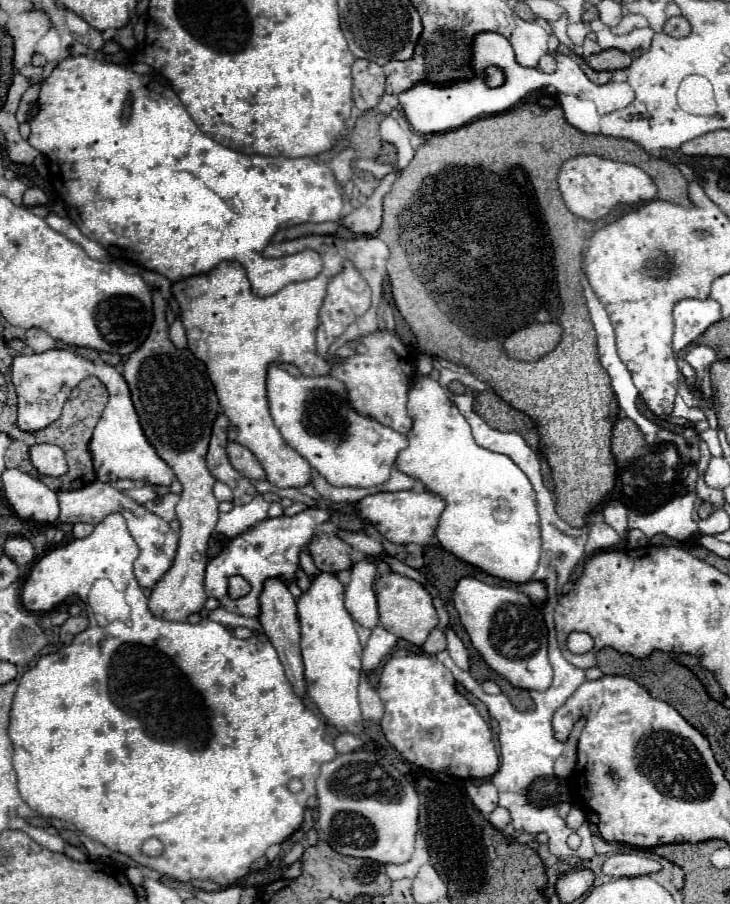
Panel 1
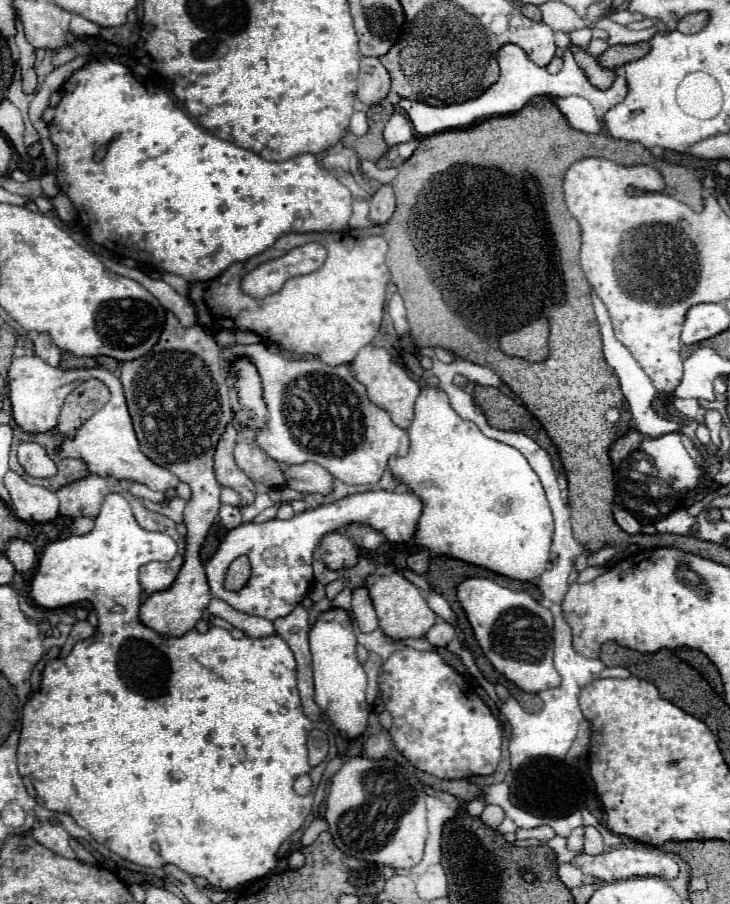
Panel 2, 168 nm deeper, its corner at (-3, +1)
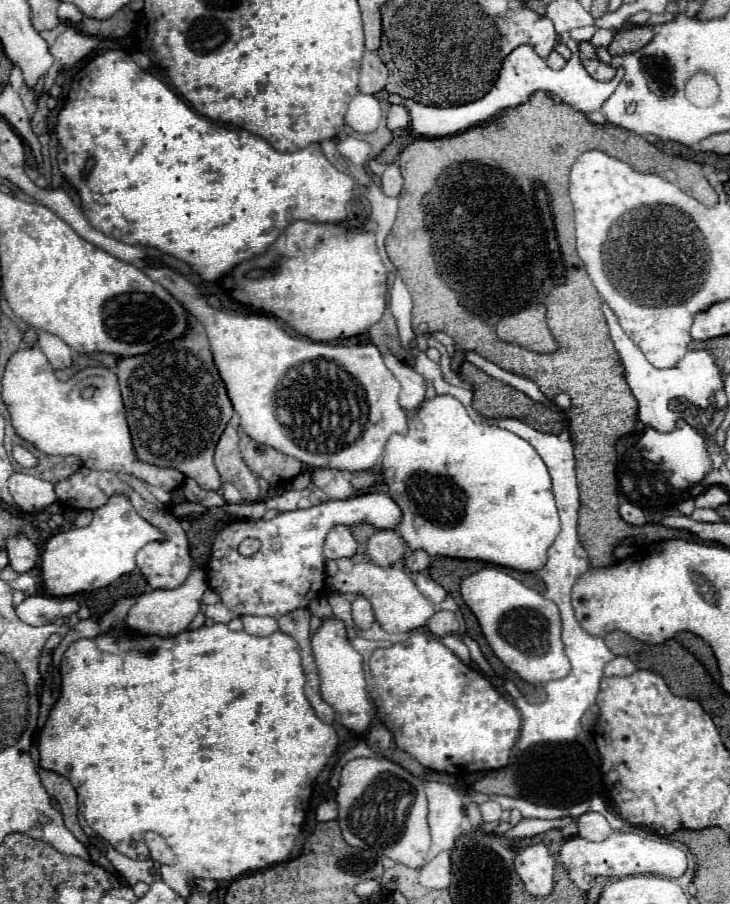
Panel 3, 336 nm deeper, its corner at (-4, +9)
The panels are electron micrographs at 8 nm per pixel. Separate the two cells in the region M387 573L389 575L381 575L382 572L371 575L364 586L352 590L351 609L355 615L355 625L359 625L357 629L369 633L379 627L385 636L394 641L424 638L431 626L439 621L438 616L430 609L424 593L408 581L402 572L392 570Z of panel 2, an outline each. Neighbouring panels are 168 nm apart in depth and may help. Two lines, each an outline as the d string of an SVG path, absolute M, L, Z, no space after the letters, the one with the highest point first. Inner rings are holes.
M392 570L387 573L389 575L381 575L382 572L371 575L364 584L377 613L380 630L394 641L405 638L424 638L431 626L439 621L438 616L430 609L424 593L408 581L402 572Z
M364 586L357 587L352 592L351 609L355 615L355 625L359 625L357 629L362 633L375 631L379 627L379 621L369 592Z

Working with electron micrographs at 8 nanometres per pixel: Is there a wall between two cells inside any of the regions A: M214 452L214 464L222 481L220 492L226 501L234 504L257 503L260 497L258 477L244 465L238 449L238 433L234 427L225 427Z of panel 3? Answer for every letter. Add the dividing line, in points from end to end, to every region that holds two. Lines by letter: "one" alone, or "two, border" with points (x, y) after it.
A: two, border (222, 484), (230, 482), (237, 489), (243, 501)

